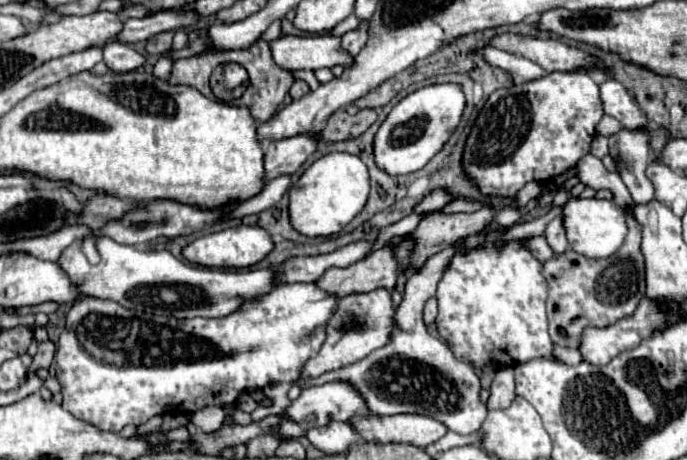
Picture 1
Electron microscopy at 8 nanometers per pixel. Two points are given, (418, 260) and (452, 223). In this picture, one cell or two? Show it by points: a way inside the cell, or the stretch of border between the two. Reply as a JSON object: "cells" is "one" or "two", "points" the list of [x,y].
{"cells":"one","points":[[431,238]]}

